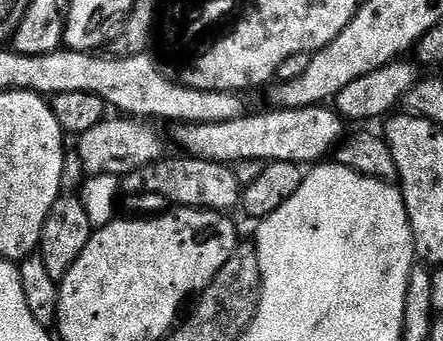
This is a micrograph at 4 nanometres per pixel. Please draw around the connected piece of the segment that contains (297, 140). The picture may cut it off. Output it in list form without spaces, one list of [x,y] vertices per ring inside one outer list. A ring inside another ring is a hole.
[[[330,105],[309,108],[267,108],[264,114],[244,113],[237,120],[225,120],[217,124],[204,122],[181,122],[174,127],[175,142],[184,155],[234,164],[241,160],[268,162],[298,162],[319,164],[332,153],[345,137],[344,119]],[[311,162],[311,163],[307,163]]]

